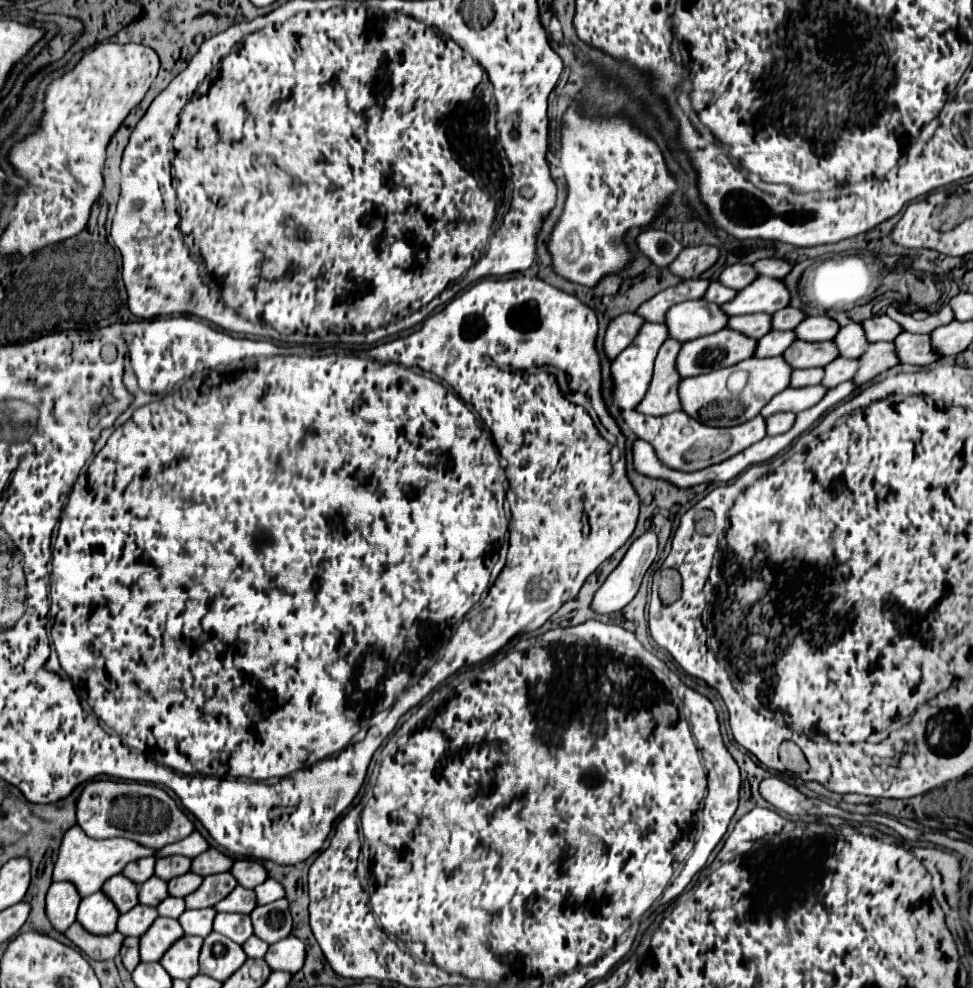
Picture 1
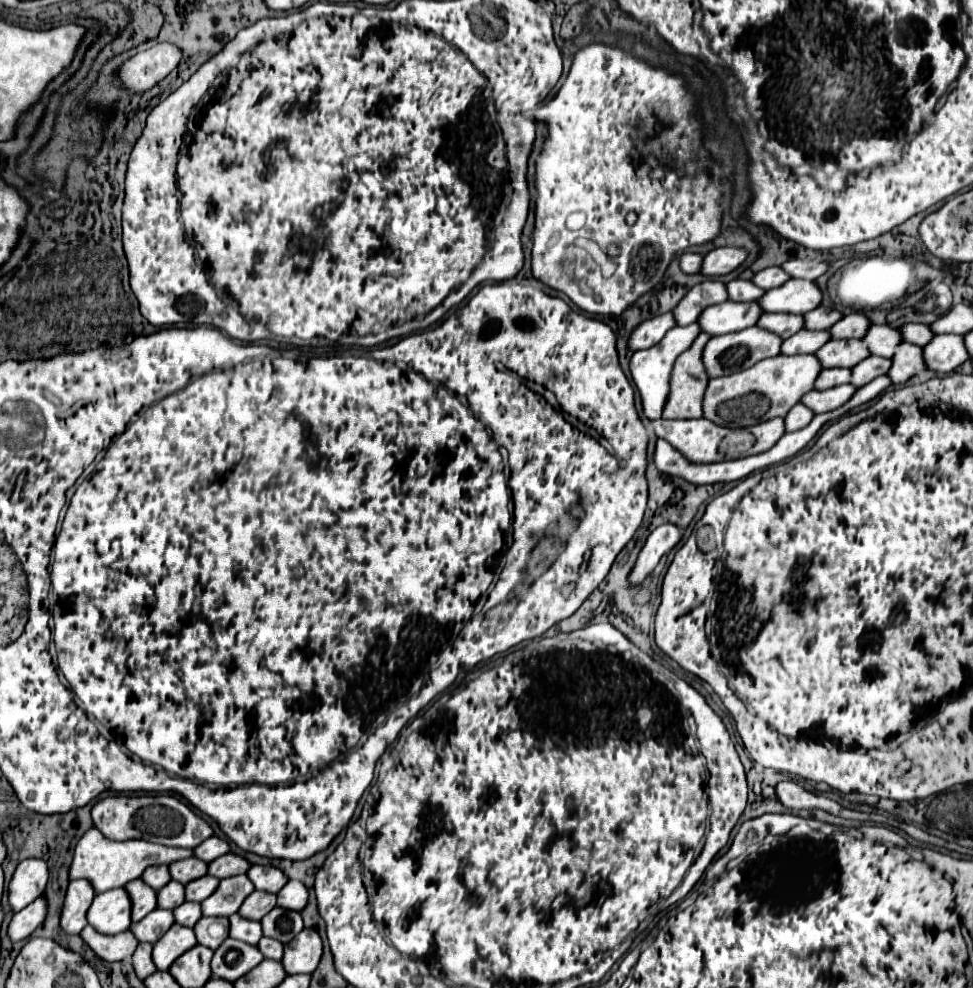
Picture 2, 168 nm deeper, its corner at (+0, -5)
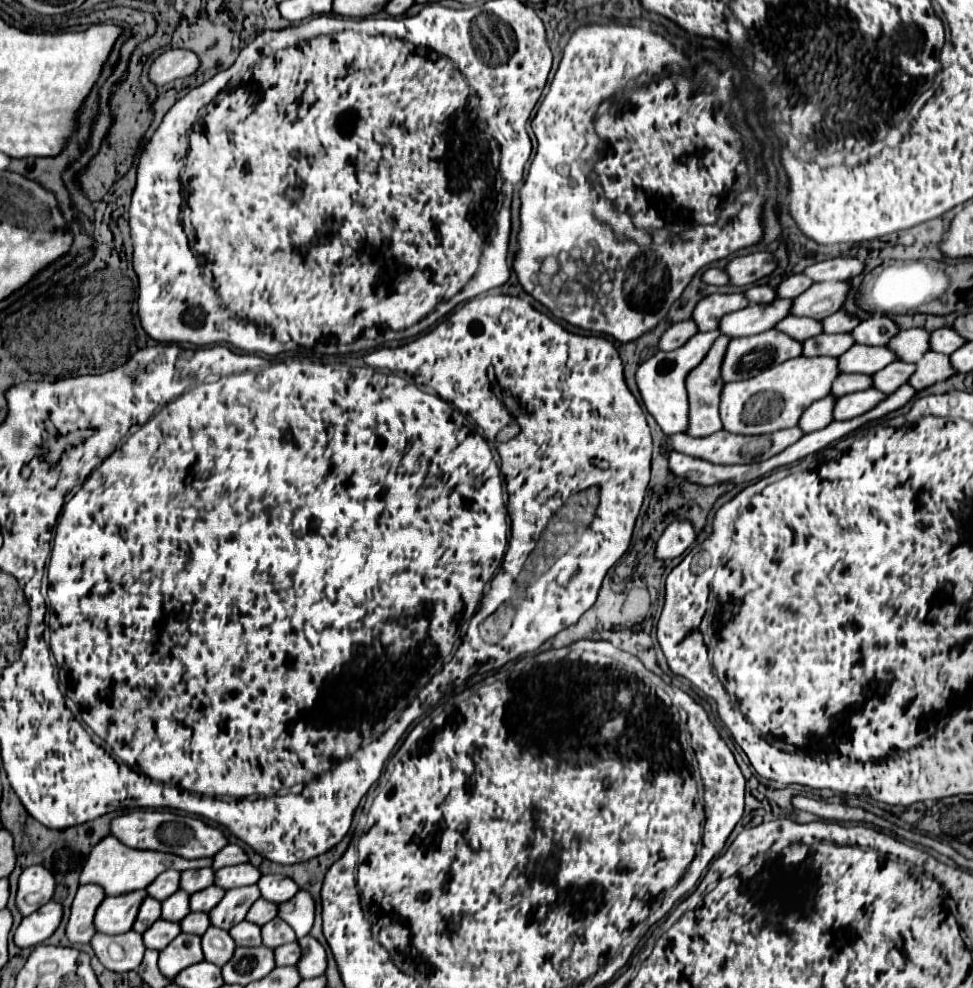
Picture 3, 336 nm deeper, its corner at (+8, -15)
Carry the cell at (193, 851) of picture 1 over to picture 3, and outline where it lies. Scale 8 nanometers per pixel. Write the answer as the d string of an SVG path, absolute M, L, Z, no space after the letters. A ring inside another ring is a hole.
M227 845L223 847L219 853L215 853L213 857L213 869L219 867L227 867L227 865L239 865L239 863L247 863L247 855L239 845Z

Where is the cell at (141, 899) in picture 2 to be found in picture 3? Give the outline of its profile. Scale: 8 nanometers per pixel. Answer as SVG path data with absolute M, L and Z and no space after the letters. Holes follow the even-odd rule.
M149 897L149 899L145 899L145 901L141 903L139 915L137 915L135 923L133 923L133 929L135 929L137 933L143 933L143 931L149 929L159 917L161 917L161 903L155 901L153 897Z

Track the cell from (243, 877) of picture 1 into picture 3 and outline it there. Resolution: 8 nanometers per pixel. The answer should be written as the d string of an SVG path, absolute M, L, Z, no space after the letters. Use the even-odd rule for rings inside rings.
M263 875L259 879L259 891L261 897L273 903L283 903L287 899L291 899L299 889L293 883L293 879L285 877L285 875Z

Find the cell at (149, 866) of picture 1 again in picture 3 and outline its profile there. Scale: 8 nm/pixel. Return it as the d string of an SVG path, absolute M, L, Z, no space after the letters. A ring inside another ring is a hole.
M169 869L169 871L163 871L145 891L147 891L147 895L151 895L153 899L163 901L163 899L167 899L169 895L173 895L177 889L179 889L179 871Z

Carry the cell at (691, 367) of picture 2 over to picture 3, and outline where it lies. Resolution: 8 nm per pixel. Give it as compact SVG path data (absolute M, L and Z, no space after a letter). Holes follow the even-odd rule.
M719 337L713 345L711 351L703 357L703 363L695 367L695 371L687 373L687 397L689 397L689 425L687 425L687 435L691 437L705 437L715 431L719 431L721 419L719 419L719 393L723 389L723 381L719 379L719 365L725 353L725 347L729 343L729 337Z

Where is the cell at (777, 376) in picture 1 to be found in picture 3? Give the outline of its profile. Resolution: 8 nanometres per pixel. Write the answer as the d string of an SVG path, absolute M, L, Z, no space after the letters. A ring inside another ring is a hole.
M795 357L789 359L781 365L769 367L767 371L759 373L757 377L737 381L737 383L727 383L723 387L723 395L719 401L719 417L723 419L723 429L739 435L763 435L763 433L773 433L779 429L795 427L797 419L801 413L817 399L823 399L831 391L831 383L839 375L837 371L837 361L835 357Z

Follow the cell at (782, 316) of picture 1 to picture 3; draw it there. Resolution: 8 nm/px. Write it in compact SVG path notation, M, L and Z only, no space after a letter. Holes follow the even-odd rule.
M837 311L825 317L821 323L823 323L823 333L849 333L859 325L859 319L845 311Z

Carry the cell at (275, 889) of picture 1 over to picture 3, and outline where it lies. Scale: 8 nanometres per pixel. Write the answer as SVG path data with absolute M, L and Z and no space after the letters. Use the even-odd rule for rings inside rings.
M299 891L299 895L295 895L295 899L289 899L287 903L279 905L277 915L293 927L297 937L305 937L313 925L315 903L307 891Z

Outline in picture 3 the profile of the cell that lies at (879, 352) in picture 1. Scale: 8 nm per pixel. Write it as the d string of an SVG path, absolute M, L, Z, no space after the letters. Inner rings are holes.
M929 351L917 361L917 369L915 369L915 373L911 375L911 379L907 383L911 387L915 387L917 391L921 391L921 389L925 389L933 383L945 381L951 375L955 375L955 371L949 365L949 357Z

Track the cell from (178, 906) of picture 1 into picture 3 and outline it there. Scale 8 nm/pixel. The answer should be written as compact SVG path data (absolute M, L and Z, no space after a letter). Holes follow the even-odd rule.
M189 913L187 917L181 919L179 925L181 925L183 933L203 935L203 931L209 927L209 917L207 917L207 913Z

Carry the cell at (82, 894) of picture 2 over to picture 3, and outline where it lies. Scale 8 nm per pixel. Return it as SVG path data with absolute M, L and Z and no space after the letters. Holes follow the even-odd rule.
M81 885L71 903L71 915L65 927L69 943L87 943L95 935L93 915L105 893L99 885Z

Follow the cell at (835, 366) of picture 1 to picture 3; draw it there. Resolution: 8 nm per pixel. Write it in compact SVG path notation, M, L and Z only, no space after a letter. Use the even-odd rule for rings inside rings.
M901 361L889 363L887 367L883 367L883 371L877 371L875 375L871 375L873 387L879 391L885 391L885 393L895 391L903 383L907 383L907 379L913 371L915 371L915 365L911 365L911 363L901 363Z

